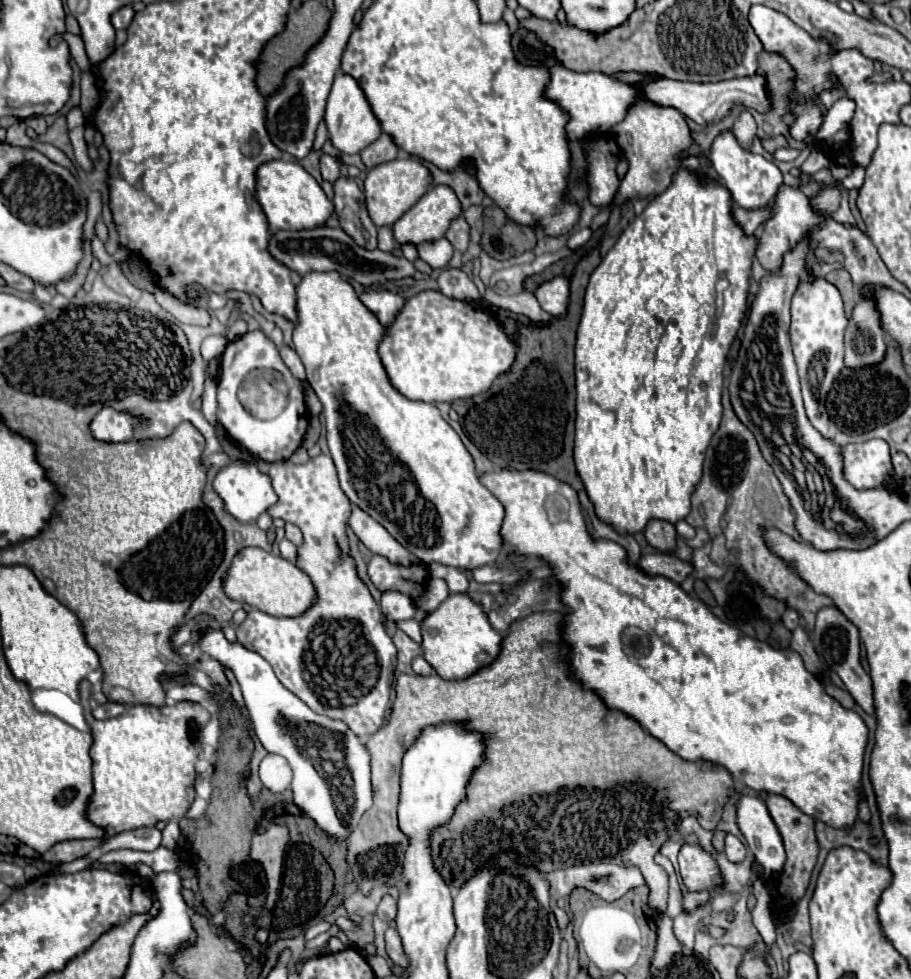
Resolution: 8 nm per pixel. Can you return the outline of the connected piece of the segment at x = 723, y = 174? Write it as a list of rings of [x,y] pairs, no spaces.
[[[724,133],[724,135],[714,139],[708,159],[710,159],[714,171],[718,173],[722,185],[730,191],[734,203],[748,209],[748,211],[766,207],[774,199],[774,193],[778,191],[778,185],[782,185],[782,173],[776,167],[776,163],[764,159],[762,155],[754,155],[750,151],[744,151],[736,143],[732,133]]]

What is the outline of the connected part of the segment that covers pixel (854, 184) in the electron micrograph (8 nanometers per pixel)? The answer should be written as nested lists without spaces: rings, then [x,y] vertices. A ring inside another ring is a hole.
[[[855,166],[852,173],[842,181],[842,185],[847,190],[859,189],[865,179],[865,169]]]

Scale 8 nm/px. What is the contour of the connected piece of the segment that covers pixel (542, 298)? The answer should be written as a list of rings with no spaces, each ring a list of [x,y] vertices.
[[[554,277],[552,281],[544,281],[542,285],[538,285],[534,295],[546,313],[550,313],[552,317],[560,317],[568,307],[568,279]]]

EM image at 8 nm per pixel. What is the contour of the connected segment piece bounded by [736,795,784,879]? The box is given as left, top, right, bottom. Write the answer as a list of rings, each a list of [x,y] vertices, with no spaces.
[[[740,795],[736,805],[736,825],[746,837],[754,857],[766,869],[766,879],[780,873],[784,863],[782,837],[760,797]]]

